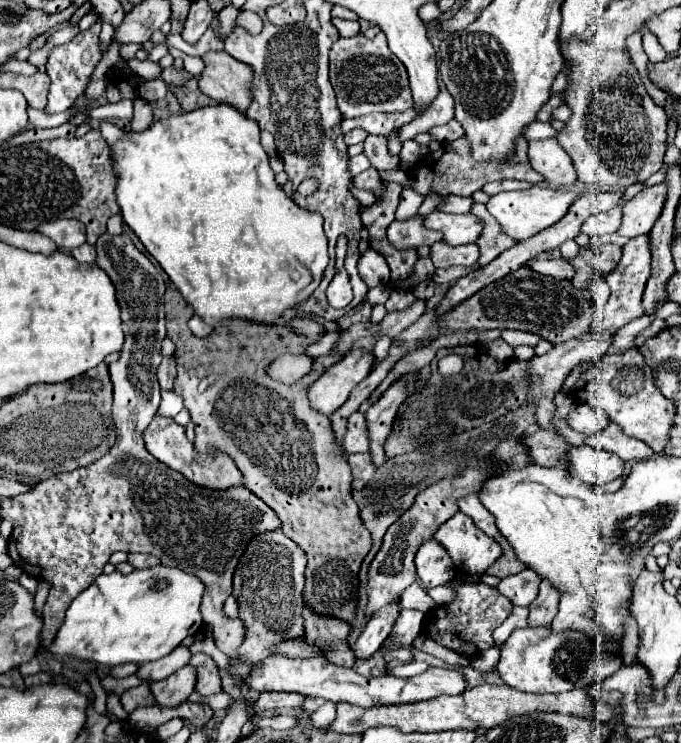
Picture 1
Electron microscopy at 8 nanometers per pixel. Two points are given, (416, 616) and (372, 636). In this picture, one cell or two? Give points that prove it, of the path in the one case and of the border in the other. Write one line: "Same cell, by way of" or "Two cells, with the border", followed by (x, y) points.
Two cells, with the border (385, 642), (385, 639), (387, 638), (387, 635), (390, 634), (391, 629), (394, 627), (395, 621), (398, 619), (399, 613), (401, 612), (402, 608)

